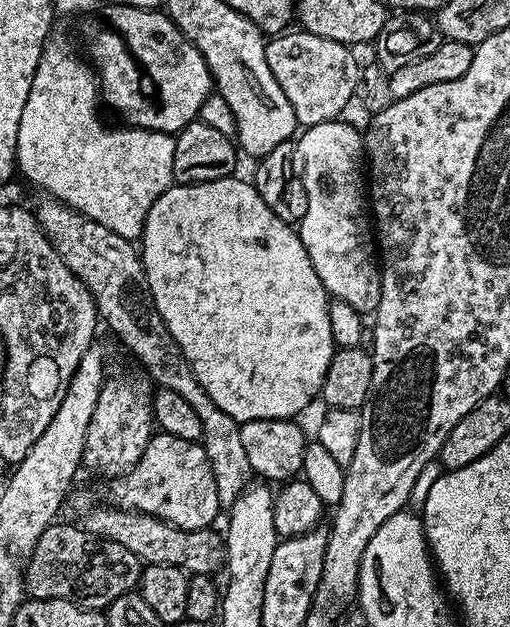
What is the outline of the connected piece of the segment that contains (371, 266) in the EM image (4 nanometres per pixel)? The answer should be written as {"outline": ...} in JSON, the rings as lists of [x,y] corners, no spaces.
{"outline":[[[344,119],[307,126],[298,137],[298,161],[301,166],[304,164],[304,189],[308,192],[308,206],[298,232],[314,271],[318,271],[318,279],[322,279],[324,290],[335,300],[350,303],[362,315],[375,314],[380,302],[380,266],[366,208],[366,154],[361,130],[347,125]]]}

